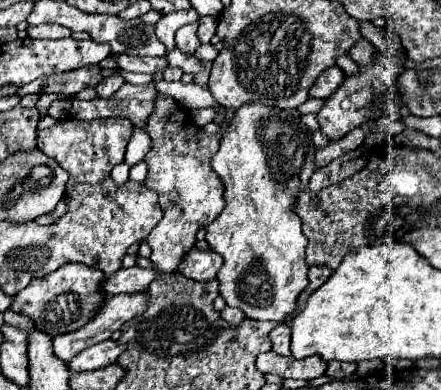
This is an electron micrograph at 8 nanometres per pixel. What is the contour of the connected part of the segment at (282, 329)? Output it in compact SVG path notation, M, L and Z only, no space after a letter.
M281 323L281 325L277 325L273 331L271 331L271 341L273 341L273 351L275 353L279 353L279 355L291 355L291 351L289 351L289 345L291 345L291 329L289 329L289 325L285 325L285 323Z

